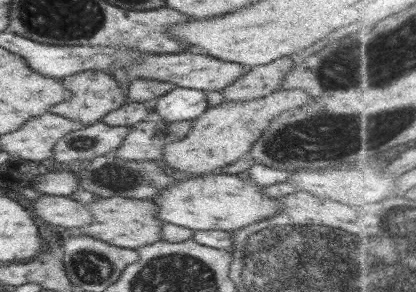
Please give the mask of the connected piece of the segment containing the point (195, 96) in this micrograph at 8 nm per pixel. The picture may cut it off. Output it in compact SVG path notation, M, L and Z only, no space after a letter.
M173 87L157 97L152 117L166 122L192 121L207 109L205 92L197 89Z

